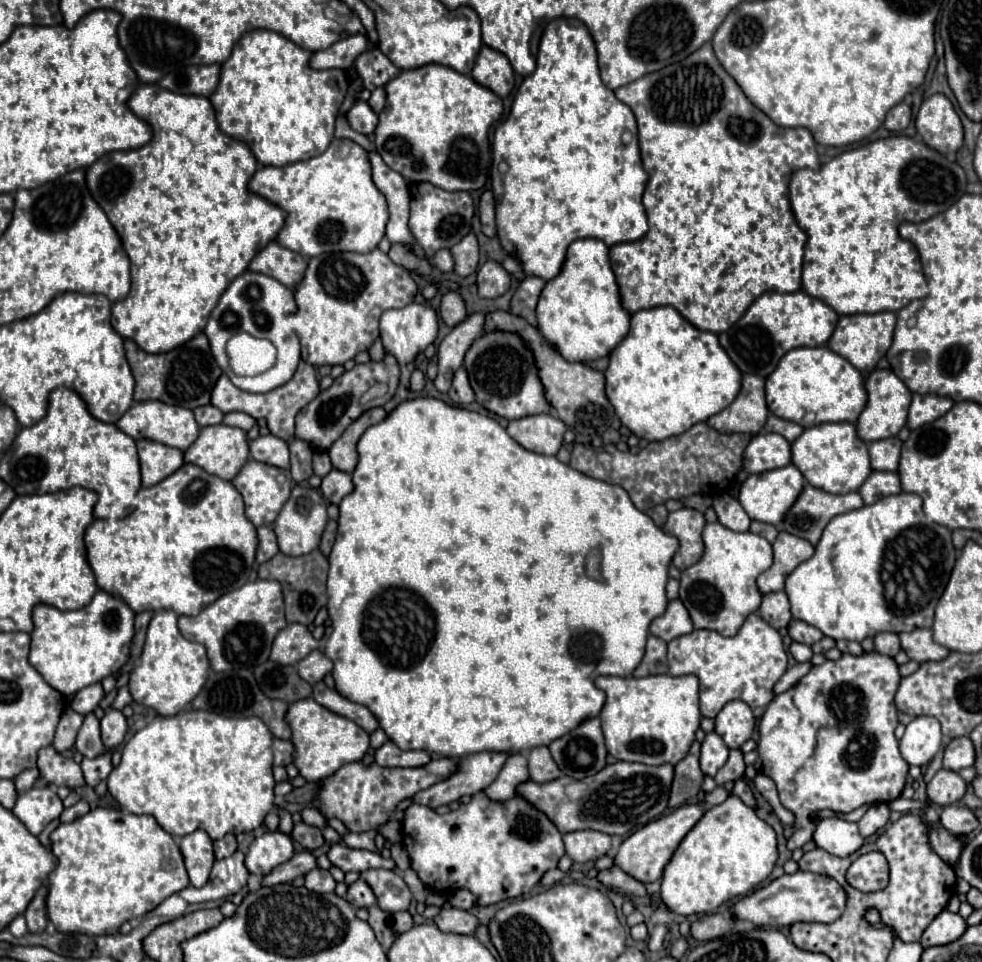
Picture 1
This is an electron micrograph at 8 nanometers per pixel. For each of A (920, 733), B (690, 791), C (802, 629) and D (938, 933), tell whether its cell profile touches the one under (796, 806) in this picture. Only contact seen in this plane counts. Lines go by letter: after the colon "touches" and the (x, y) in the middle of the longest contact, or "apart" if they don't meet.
A: touches (901, 754)
B: apart
C: apart
D: apart

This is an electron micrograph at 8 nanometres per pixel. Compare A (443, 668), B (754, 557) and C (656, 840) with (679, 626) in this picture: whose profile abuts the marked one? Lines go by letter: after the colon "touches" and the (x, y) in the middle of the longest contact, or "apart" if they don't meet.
A: touches (657, 616)
B: touches (687, 612)
C: apart

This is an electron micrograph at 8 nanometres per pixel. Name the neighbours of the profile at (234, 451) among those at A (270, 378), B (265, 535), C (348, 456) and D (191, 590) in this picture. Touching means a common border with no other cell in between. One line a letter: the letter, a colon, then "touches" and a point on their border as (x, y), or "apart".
A: apart
B: apart
C: apart
D: touches (208, 472)

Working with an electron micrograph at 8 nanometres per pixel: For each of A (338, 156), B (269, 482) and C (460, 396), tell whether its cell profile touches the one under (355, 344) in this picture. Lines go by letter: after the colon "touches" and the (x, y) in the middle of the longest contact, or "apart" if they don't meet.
A: touches (342, 252)
B: apart
C: apart

